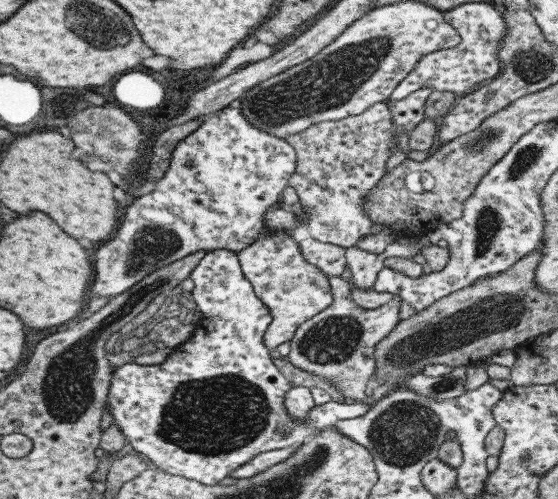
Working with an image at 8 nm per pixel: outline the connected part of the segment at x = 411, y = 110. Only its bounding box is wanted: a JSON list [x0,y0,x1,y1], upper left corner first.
[384,87,432,154]

